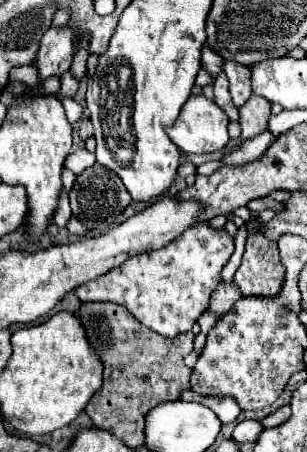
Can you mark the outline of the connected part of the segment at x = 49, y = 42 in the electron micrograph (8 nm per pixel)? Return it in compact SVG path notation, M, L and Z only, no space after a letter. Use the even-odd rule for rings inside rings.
M50 28L42 40L40 50L36 56L36 70L40 80L46 80L50 76L62 76L72 64L72 40L70 30L64 28Z

